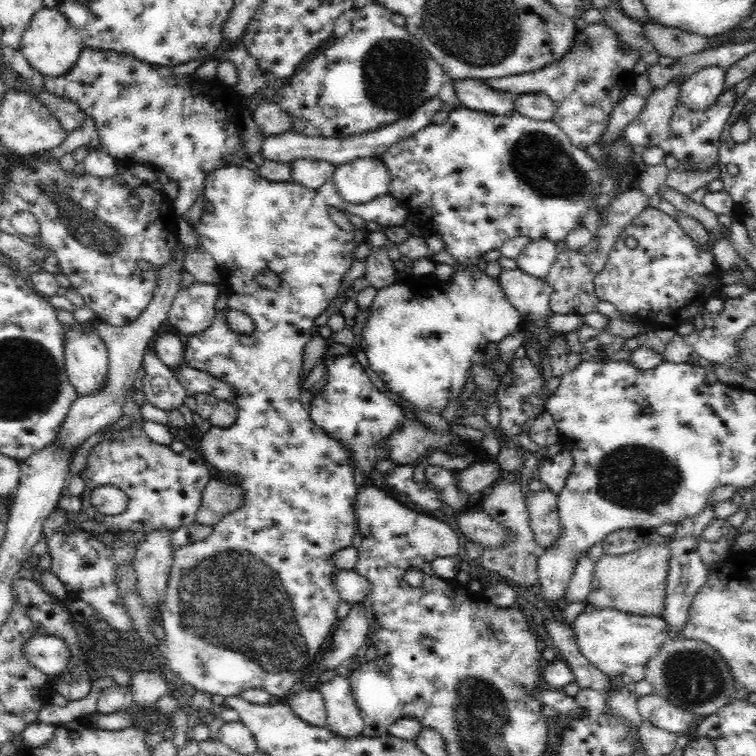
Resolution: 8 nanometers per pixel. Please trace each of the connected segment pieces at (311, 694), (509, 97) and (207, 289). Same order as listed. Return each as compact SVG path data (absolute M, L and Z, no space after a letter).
M318 688L299 690L289 698L288 705L304 722L314 727L326 727L325 702Z
M453 79L453 88L461 107L496 116L514 114L516 95L494 90L487 79Z
M196 280L182 287L168 312L166 328L184 339L208 328L217 313L214 303L218 293L218 286Z

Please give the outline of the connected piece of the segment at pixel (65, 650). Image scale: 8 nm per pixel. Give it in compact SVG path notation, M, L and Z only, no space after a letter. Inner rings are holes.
M34 635L24 644L24 657L34 668L49 677L65 673L72 665L69 647L62 639L50 635Z

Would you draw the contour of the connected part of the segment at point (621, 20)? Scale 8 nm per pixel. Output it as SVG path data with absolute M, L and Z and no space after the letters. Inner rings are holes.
M612 5L606 6L600 10L603 21L612 26L615 34L623 43L628 43L633 47L637 47L642 52L641 58L645 61L645 66L656 66L658 64L658 54L652 48L652 43L644 36L644 28L641 22L630 19L625 16L620 10L614 8Z

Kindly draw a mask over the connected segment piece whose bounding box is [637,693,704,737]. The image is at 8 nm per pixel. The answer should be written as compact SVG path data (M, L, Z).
M642 696L637 700L641 718L654 724L657 728L673 733L692 737L704 716L688 712L658 696Z

